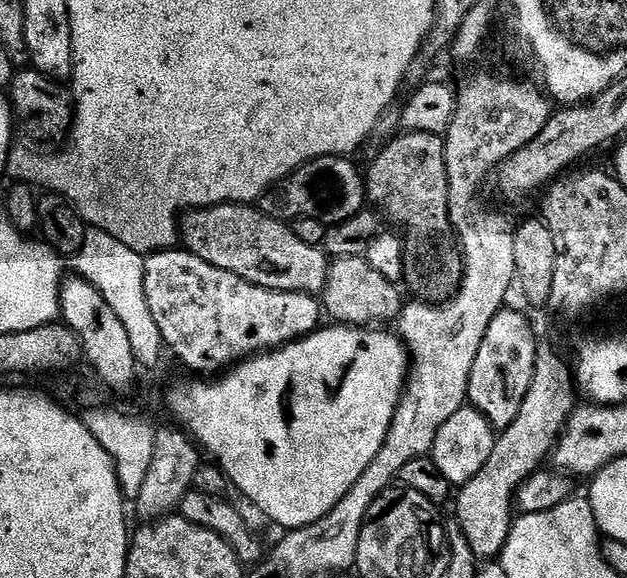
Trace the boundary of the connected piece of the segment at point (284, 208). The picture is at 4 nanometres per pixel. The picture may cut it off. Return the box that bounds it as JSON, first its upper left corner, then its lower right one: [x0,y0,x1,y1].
[272,155,367,225]

